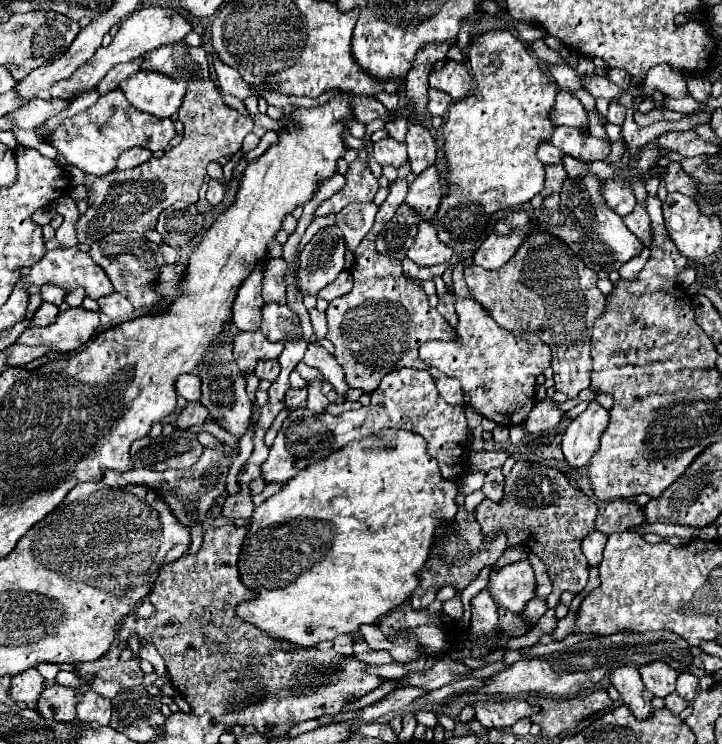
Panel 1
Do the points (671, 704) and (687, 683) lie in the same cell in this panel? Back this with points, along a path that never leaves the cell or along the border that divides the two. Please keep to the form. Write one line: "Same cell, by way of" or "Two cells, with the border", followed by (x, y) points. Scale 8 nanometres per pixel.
Two cells, with the border (676, 691), (682, 698), (684, 698), (684, 700), (687, 700), (690, 704)

